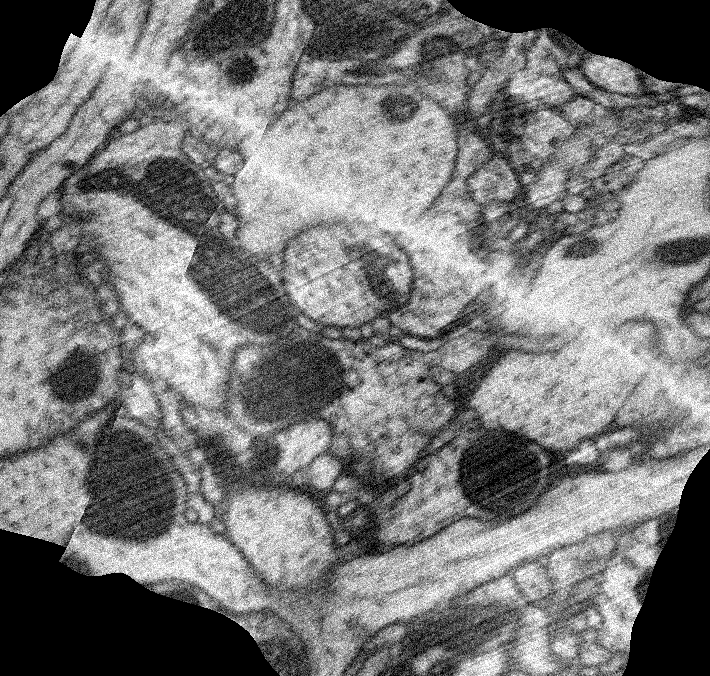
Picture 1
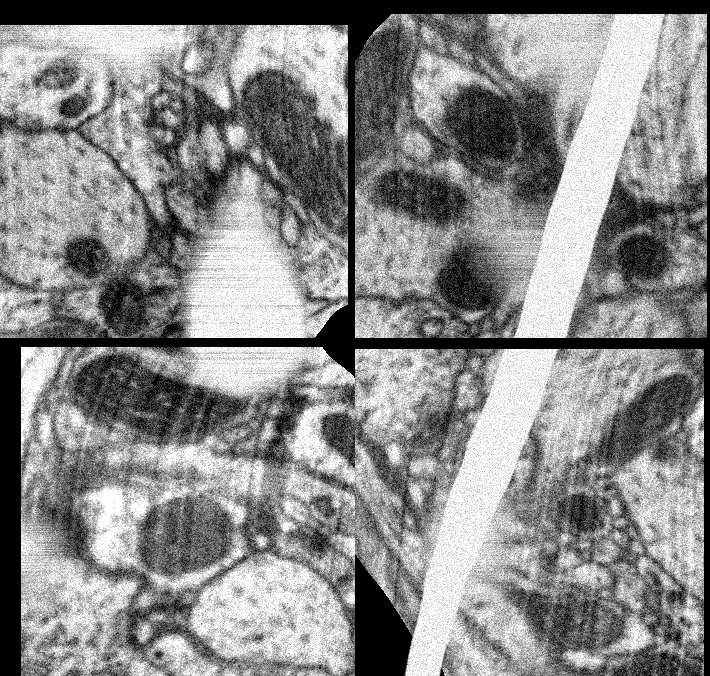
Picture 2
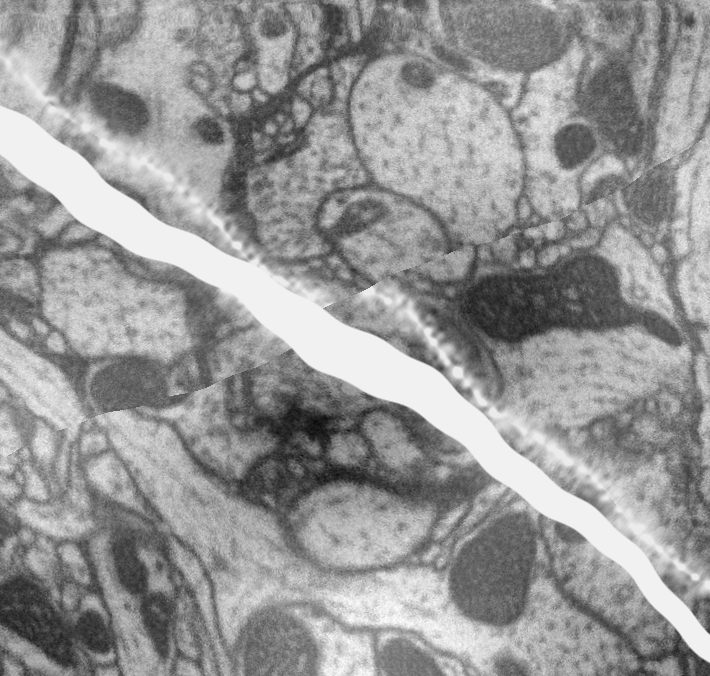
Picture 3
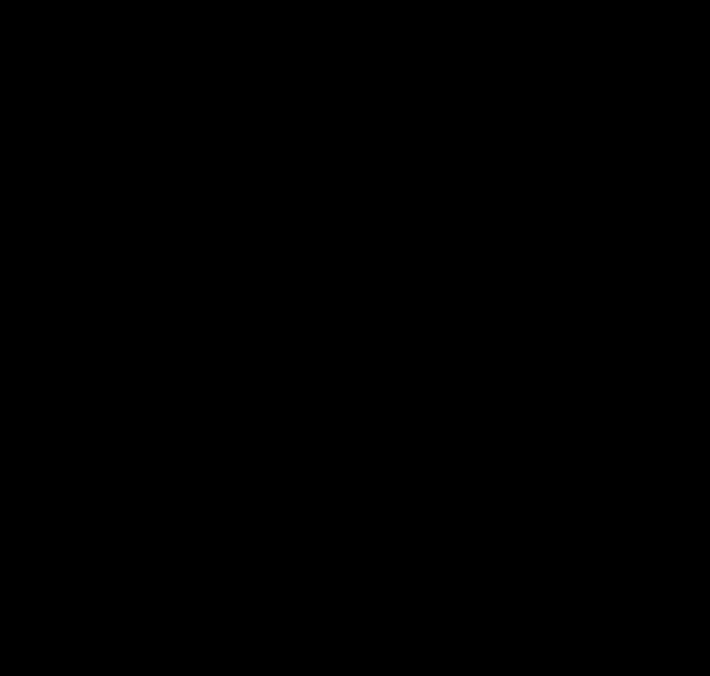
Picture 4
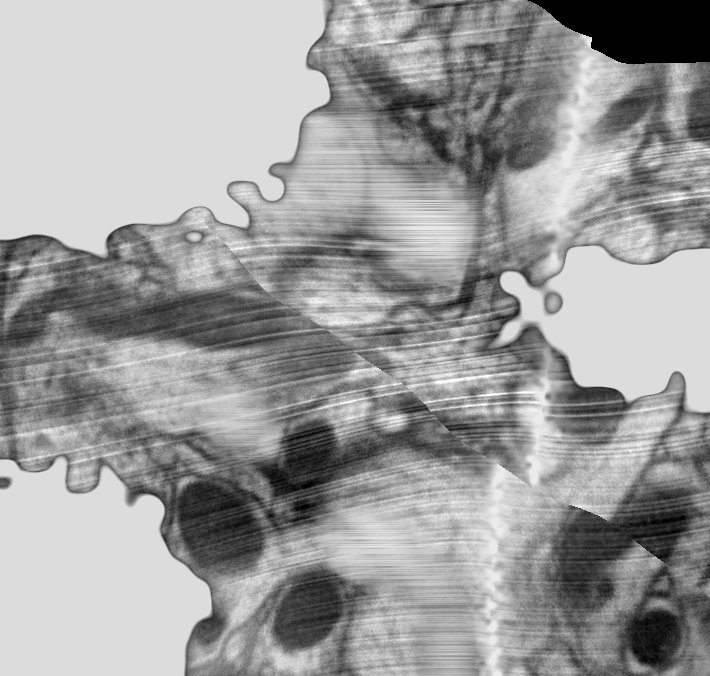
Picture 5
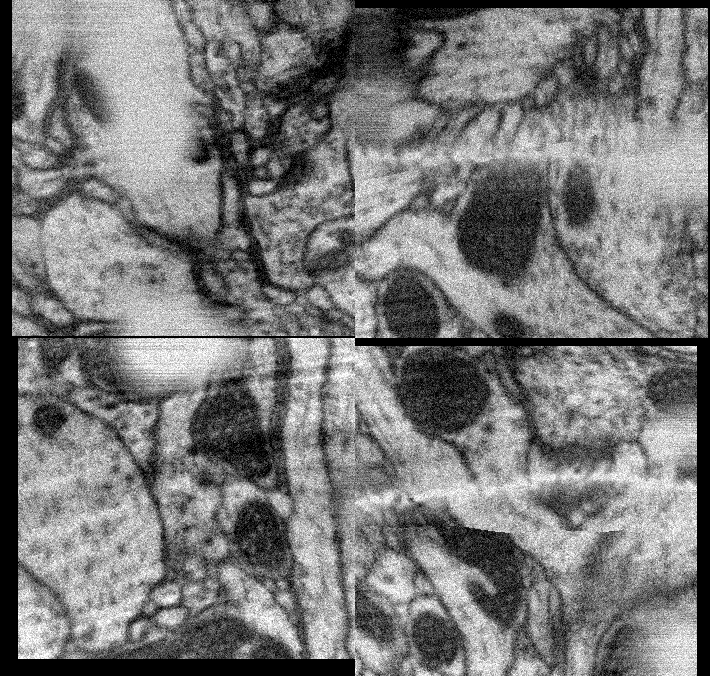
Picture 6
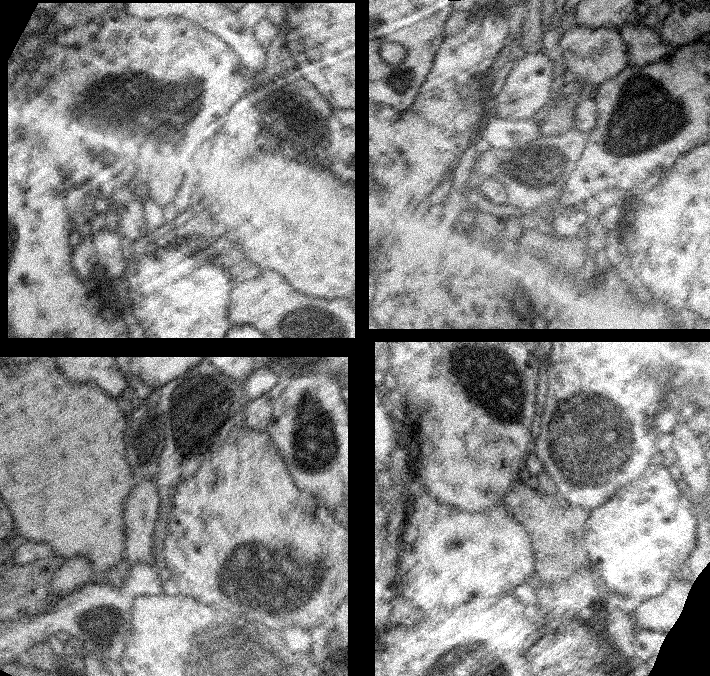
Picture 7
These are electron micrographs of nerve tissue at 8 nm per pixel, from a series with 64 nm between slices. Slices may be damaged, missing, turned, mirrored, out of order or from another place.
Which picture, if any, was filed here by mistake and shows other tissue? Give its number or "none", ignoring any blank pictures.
7

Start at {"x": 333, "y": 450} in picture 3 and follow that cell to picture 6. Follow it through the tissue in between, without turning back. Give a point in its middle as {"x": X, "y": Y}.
{"x": 629, "y": 461}

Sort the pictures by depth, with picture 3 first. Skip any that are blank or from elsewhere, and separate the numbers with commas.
3, 1, 6, 5, 2

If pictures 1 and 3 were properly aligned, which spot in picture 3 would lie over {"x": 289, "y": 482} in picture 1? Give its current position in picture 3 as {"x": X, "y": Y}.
{"x": 377, "y": 482}

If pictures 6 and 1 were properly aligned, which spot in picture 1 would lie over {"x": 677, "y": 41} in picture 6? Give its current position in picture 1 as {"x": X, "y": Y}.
{"x": 22, "y": 187}

